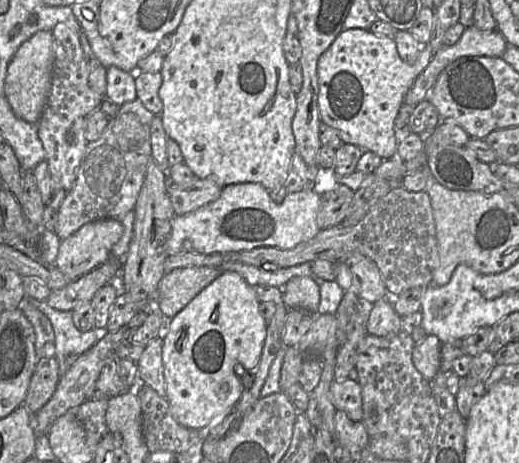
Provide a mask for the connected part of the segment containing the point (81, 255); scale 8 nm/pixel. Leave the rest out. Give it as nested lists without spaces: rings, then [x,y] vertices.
[[[105,218],[81,226],[69,237],[61,240],[55,266],[69,281],[78,279],[102,264],[110,255],[112,246],[120,239],[123,226],[118,219]]]

